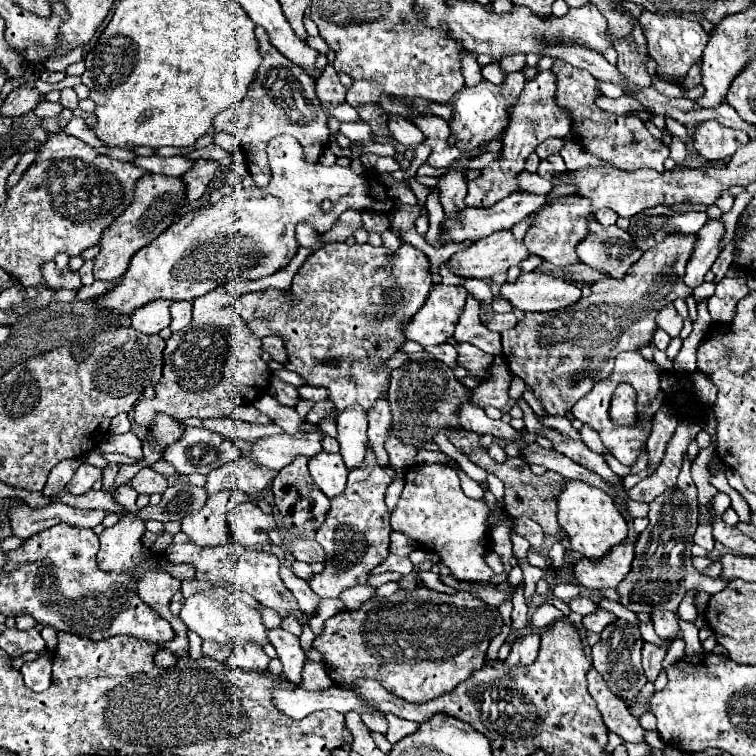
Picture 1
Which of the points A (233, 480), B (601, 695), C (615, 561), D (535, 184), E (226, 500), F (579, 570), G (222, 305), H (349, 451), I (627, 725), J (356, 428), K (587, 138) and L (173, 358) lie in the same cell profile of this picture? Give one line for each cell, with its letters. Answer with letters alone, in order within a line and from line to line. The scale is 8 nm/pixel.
A
B I
C F
D
E
G L
H J
K

